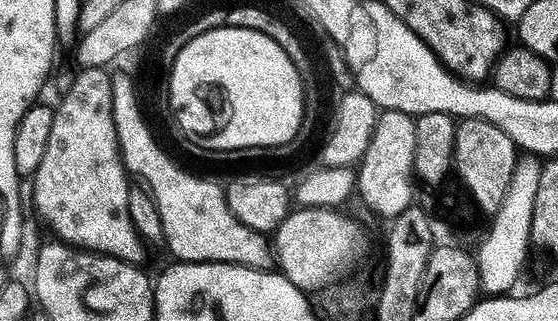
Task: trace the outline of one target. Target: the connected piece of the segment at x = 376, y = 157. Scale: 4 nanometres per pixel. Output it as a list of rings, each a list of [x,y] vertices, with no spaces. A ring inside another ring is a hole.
[[[382,112],[378,117],[378,128],[374,131],[374,140],[366,152],[358,171],[357,195],[362,195],[362,200],[378,216],[397,218],[405,214],[415,203],[414,188],[410,183],[415,183],[414,147],[416,146],[415,117],[399,112]]]

